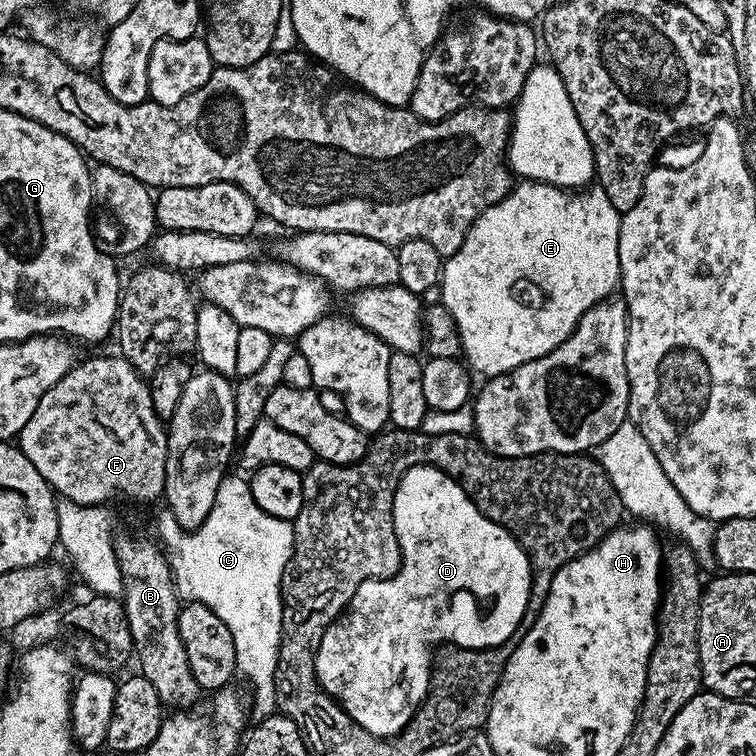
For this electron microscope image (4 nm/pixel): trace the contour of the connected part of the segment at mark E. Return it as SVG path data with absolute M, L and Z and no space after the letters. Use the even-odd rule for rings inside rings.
M520 182L513 187L507 196L503 196L497 204L487 208L468 227L468 233L462 242L462 246L453 256L444 260L444 271L440 274L438 285L438 293L440 292L438 300L452 315L452 321L456 324L456 332L460 335L463 359L473 373L481 372L481 377L484 378L500 376L502 373L514 370L526 362L550 354L558 345L566 342L566 338L570 338L570 334L578 326L578 322L582 318L582 314L586 314L586 310L590 310L594 305L601 304L602 301L609 299L619 289L618 234L620 233L621 215L622 213L618 209L610 206L610 198L606 198L606 194L599 186L589 187L577 194L572 190L556 188L553 184Z

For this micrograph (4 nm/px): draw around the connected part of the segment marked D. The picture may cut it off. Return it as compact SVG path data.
M419 464L406 470L400 479L398 490L394 494L394 530L400 547L400 569L385 580L367 580L354 590L354 598L350 598L348 607L336 617L334 623L328 627L326 634L322 634L322 642L318 646L316 655L316 677L325 692L333 700L344 705L344 708L370 734L381 738L391 738L400 735L400 731L408 725L410 718L420 708L426 698L430 678L432 677L432 658L434 649L445 644L457 644L463 648L493 648L502 642L513 639L518 629L525 623L524 611L529 611L532 594L532 569L528 567L528 556L521 550L520 544L502 526L498 526L478 506L474 506L472 499L442 470L431 468L429 464Z

